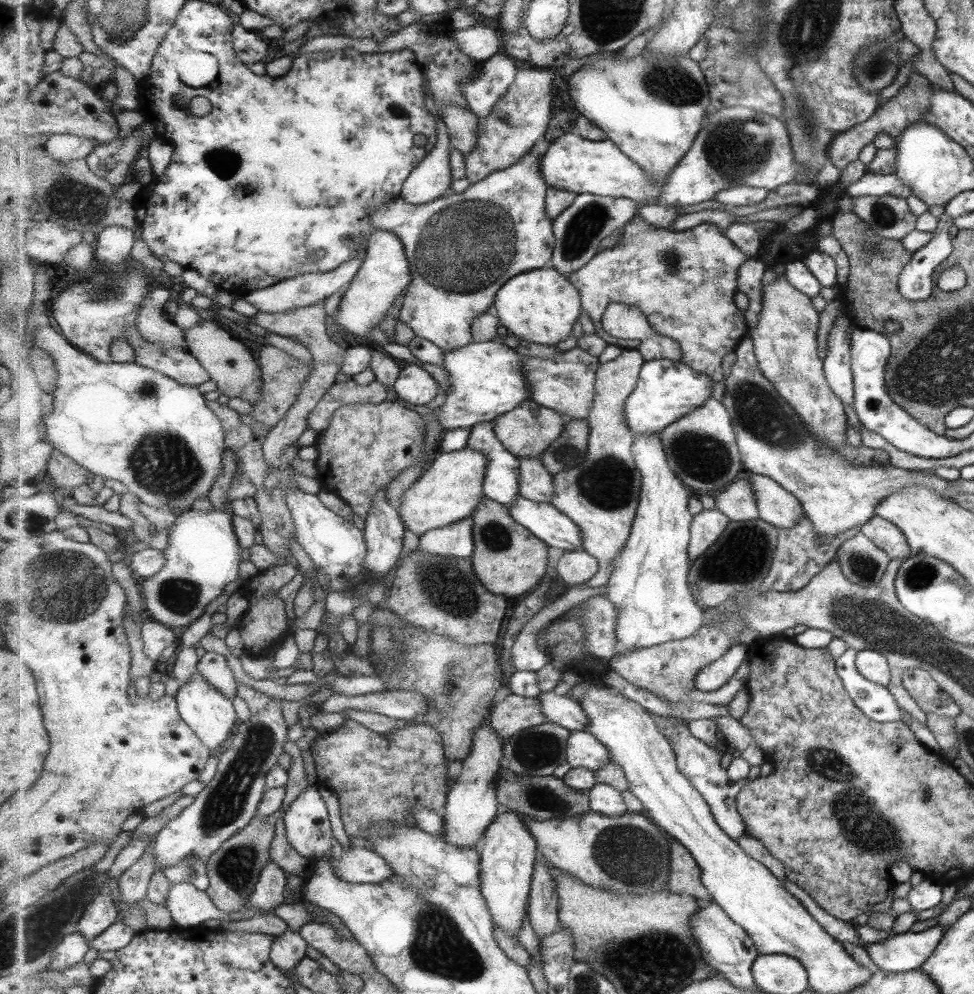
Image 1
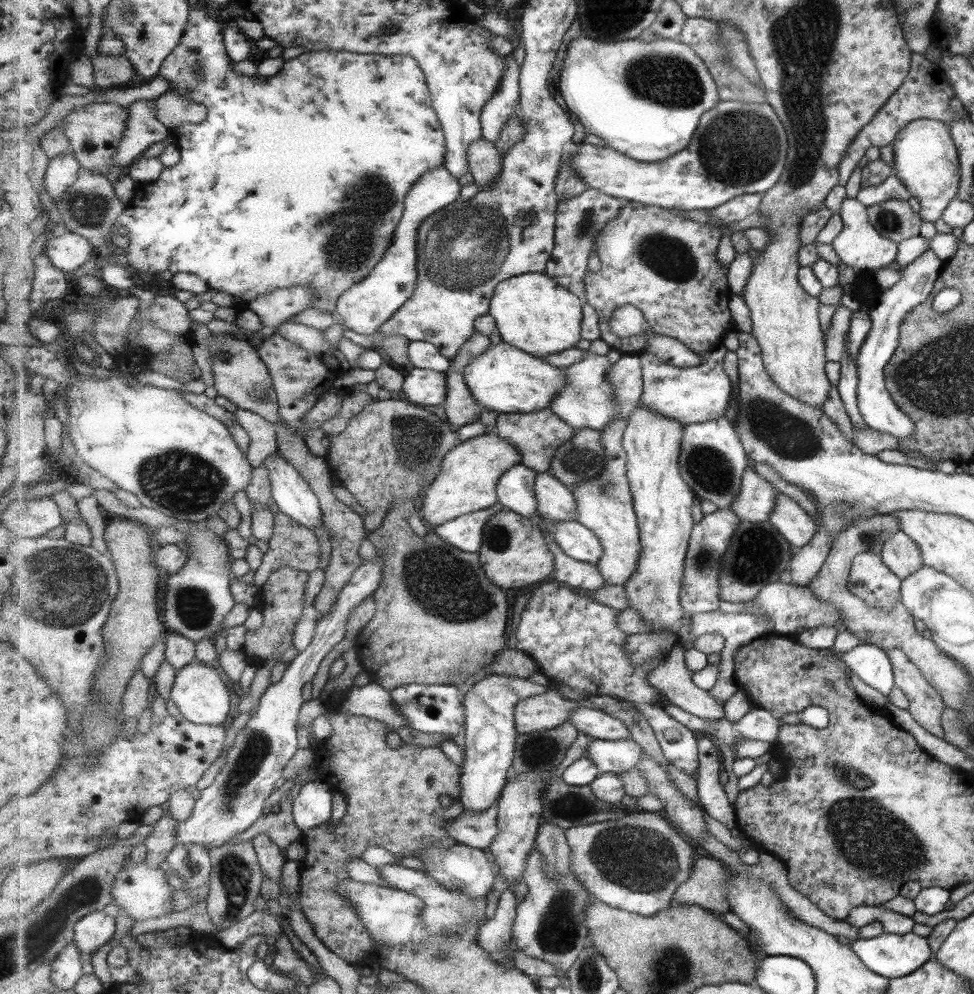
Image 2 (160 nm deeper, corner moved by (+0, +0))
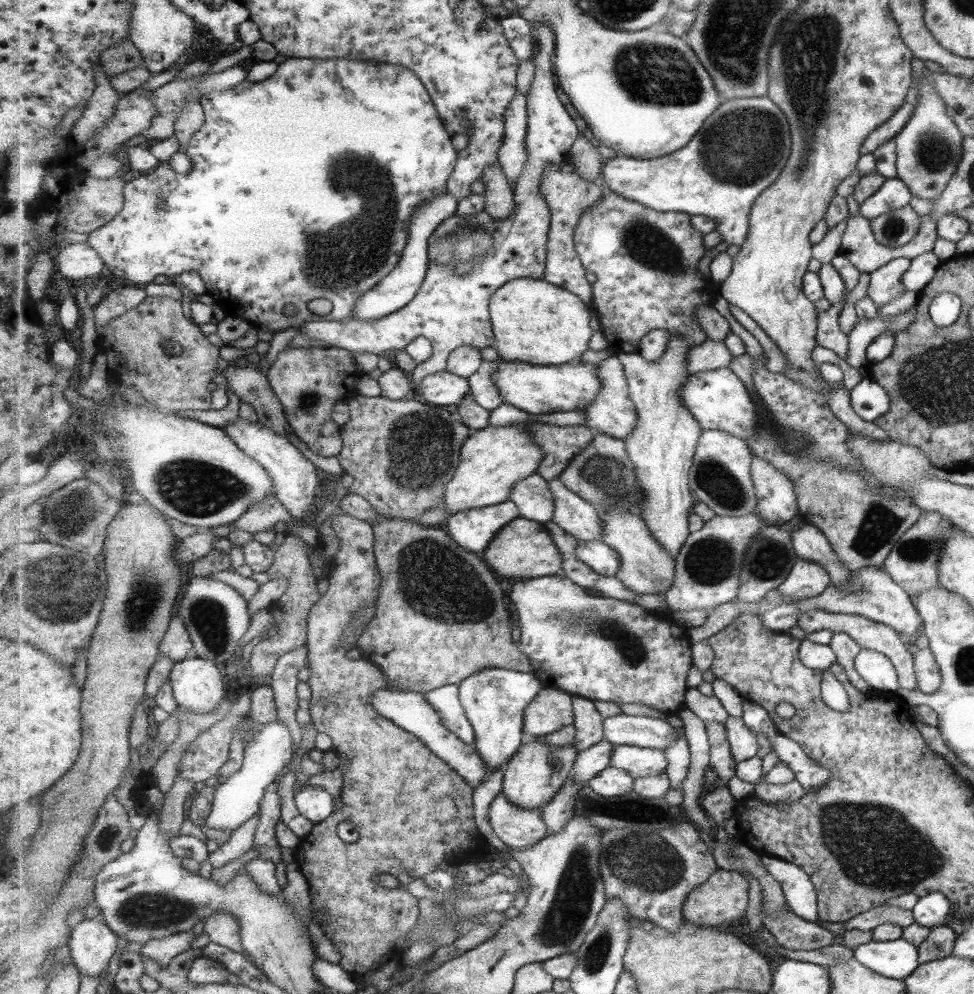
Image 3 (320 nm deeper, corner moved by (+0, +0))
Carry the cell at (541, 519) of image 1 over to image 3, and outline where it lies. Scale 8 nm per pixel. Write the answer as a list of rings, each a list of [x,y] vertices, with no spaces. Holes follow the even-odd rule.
[[[579,540],[577,544],[577,558],[588,564],[595,572],[603,576],[617,577],[622,567],[622,559],[619,552],[615,552],[611,546],[603,540],[585,542]]]

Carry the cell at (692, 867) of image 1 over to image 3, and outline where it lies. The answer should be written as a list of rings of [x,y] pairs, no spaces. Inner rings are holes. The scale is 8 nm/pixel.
[[[719,869],[703,887],[697,888],[684,906],[684,918],[697,926],[723,926],[745,917],[749,904],[749,882],[739,871]]]

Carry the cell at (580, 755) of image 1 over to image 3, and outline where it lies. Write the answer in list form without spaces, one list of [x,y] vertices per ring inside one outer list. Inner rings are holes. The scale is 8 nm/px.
[[[616,745],[611,767],[627,770],[637,779],[663,775],[669,768],[669,760],[661,750]]]

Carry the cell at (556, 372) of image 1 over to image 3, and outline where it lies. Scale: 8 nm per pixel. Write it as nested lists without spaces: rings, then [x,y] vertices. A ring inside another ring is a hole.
[[[611,356],[606,358],[599,366],[599,374],[604,380],[603,386],[602,390],[598,392],[595,403],[583,410],[587,414],[588,424],[585,425],[591,427],[595,432],[603,432],[618,439],[625,439],[636,430],[638,423],[637,409],[633,400],[630,399],[630,384],[626,377],[624,364],[618,356]]]

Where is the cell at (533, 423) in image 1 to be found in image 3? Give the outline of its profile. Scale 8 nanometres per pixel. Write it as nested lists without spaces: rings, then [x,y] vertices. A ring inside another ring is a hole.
[[[523,423],[546,452],[538,474],[551,481],[570,467],[570,462],[594,442],[597,432],[587,425],[557,426],[545,423]]]

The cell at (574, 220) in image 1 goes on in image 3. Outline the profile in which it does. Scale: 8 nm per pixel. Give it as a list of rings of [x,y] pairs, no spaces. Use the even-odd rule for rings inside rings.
[[[568,159],[547,165],[544,168],[542,178],[544,179],[540,186],[540,192],[545,194],[544,199],[551,209],[551,228],[547,243],[548,255],[544,280],[574,293],[588,307],[591,307],[594,300],[593,284],[589,284],[585,278],[587,269],[583,267],[582,257],[577,252],[574,236],[581,215],[587,208],[596,205],[602,199],[605,178],[601,176],[594,181],[584,179],[578,168],[570,164]]]

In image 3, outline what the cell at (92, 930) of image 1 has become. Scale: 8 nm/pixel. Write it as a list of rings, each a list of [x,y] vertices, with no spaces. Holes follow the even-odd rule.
[[[102,917],[85,918],[73,929],[67,942],[71,963],[85,976],[95,978],[106,974],[117,952],[119,937]]]

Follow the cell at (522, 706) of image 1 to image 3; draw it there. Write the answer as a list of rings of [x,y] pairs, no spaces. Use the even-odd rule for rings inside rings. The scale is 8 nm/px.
[[[545,688],[527,707],[525,732],[545,737],[575,724],[574,696],[561,689]]]

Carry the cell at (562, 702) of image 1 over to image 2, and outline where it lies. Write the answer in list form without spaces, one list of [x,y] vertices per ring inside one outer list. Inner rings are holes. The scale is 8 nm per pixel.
[[[581,703],[581,706],[572,714],[570,721],[578,728],[599,740],[627,740],[632,735],[631,729],[623,719],[596,708]]]

